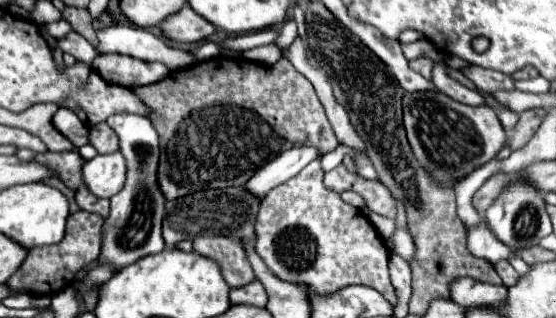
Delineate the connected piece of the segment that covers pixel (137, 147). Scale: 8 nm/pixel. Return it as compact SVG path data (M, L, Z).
M115 113L109 117L107 125L119 137L119 151L127 159L127 183L125 187L111 197L111 213L103 223L103 243L97 257L99 265L111 265L113 271L135 263L137 259L159 253L159 199L163 193L157 187L157 163L159 163L159 137L151 127L147 117L135 113Z

